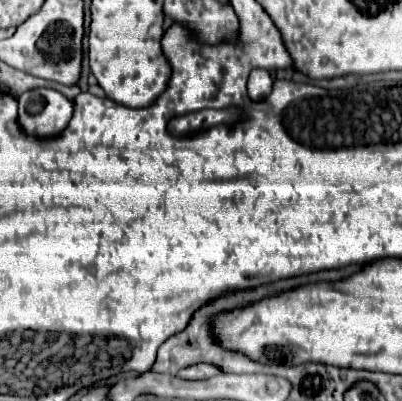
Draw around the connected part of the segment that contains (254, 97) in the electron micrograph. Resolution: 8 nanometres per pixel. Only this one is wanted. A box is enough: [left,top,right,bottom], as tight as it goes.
[247,69,273,101]

